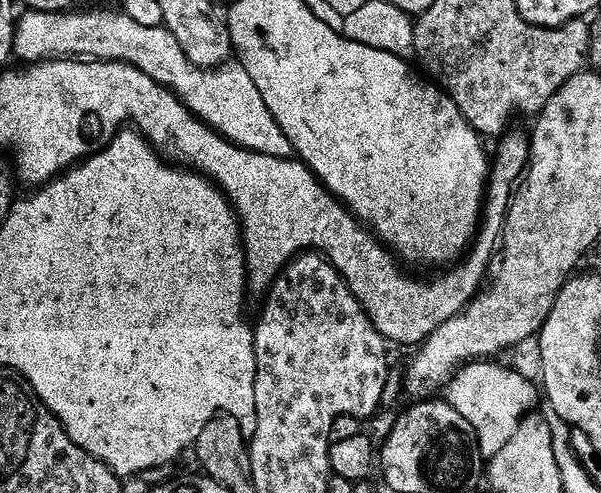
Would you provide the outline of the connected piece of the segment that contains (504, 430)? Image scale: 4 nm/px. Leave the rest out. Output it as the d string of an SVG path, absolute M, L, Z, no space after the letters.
M491 360L472 361L455 372L450 379L451 397L447 402L456 411L458 419L465 425L469 424L470 430L473 432L476 440L475 444L485 460L492 459L495 454L502 450L503 446L514 437L515 430L521 425L521 421L527 413L534 411L539 400L541 400L541 392L538 385L525 378L521 373L513 370L507 370Z

